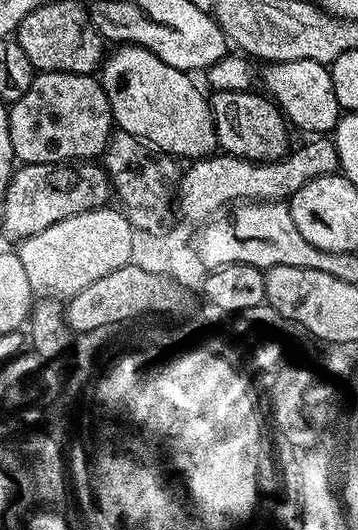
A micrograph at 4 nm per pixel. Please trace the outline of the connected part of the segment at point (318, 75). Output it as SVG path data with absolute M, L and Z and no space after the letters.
M298 60L290 62L278 62L267 64L262 71L262 83L266 87L265 92L273 99L273 102L280 108L287 117L287 120L295 125L308 131L310 135L324 135L333 132L336 124L342 115L342 109L338 105L337 98L334 94L334 83L331 70L323 63L312 60Z

